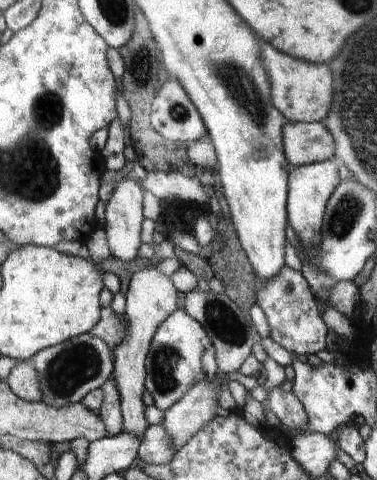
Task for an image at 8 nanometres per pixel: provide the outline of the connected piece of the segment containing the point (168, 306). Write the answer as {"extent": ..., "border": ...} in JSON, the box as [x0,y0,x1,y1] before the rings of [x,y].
{"extent":[112,266,177,436],"border":[[[149,266],[135,272],[126,292],[126,335],[123,340],[112,350],[114,367],[112,379],[120,396],[120,409],[123,419],[123,430],[126,433],[143,436],[146,428],[151,424],[146,415],[146,404],[142,401],[142,394],[146,388],[145,359],[150,347],[151,339],[157,327],[177,309],[177,291],[170,277],[159,272],[156,266]]]}

